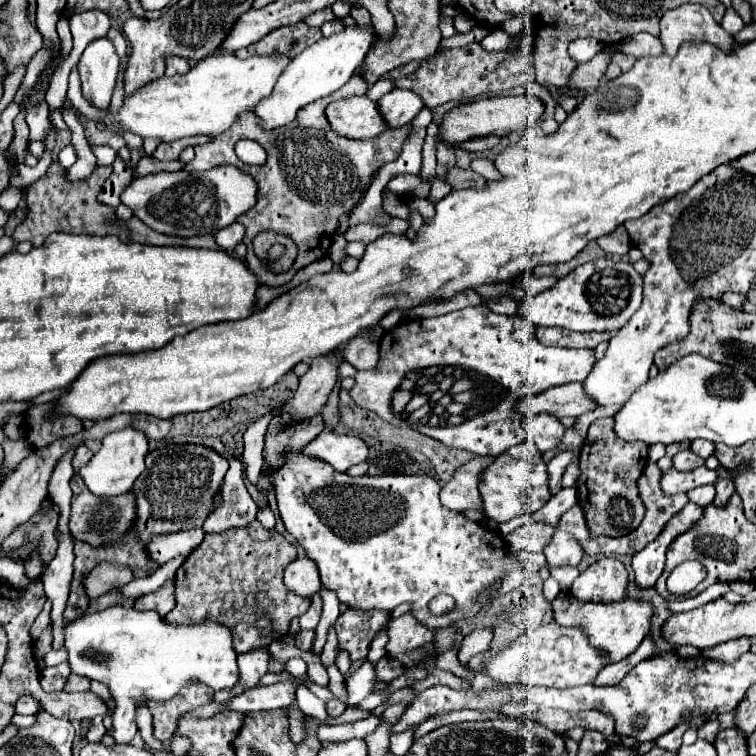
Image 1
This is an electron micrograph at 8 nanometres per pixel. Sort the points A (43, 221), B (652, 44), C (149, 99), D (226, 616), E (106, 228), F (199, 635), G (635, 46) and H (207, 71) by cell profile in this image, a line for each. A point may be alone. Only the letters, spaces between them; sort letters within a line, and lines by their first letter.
A E
B G
C H
D
F

